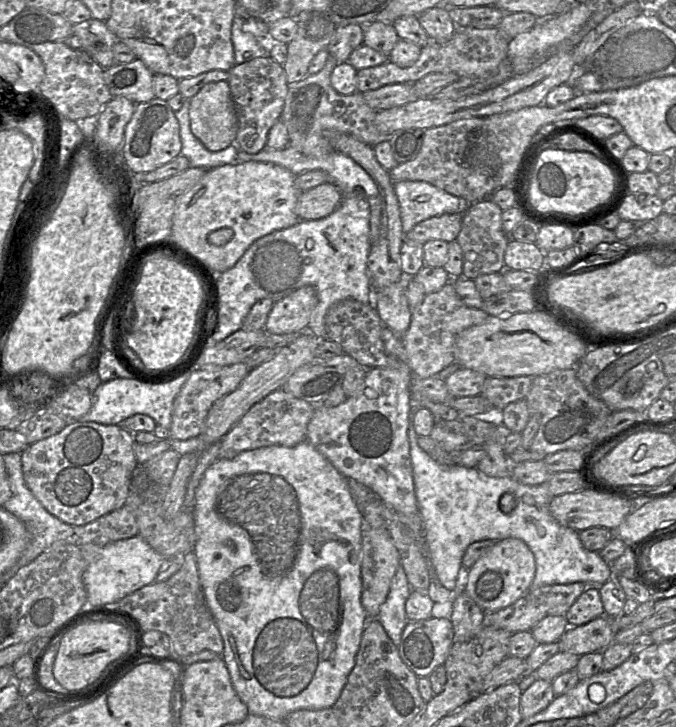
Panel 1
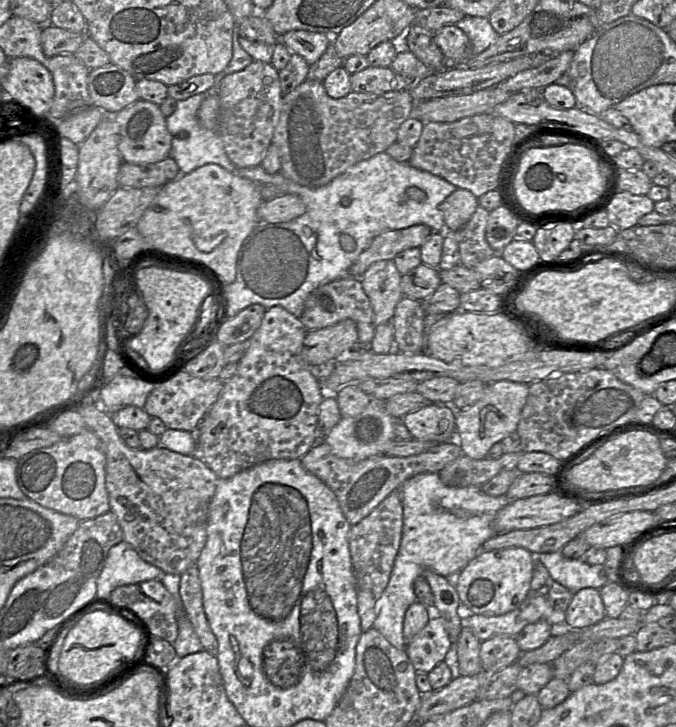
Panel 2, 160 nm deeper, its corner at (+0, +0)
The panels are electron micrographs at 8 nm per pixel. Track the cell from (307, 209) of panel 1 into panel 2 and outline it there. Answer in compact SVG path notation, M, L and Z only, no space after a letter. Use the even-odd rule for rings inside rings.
M294 194L263 201L257 210L259 223L283 223L298 218L306 212L302 199Z

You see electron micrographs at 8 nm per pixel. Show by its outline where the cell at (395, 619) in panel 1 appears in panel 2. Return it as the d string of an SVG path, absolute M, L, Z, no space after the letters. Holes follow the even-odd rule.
M422 473L412 477L401 486L400 494L401 494L402 505L403 505L403 530L402 530L401 543L393 565L389 582L380 600L378 601L377 616L373 623L373 627L376 630L378 630L394 647L398 649L405 649L407 645L407 641L403 635L403 622L404 622L404 617L407 609L409 608L410 605L412 605L414 602L417 601L417 598L414 592L415 580L421 575L423 575L423 572L425 570L432 570L437 574L440 574L446 577L447 579L454 580L456 575L458 575L478 555L478 553L482 550L483 544L487 540L491 539L496 535L493 529L493 520L495 519L495 514L498 513L498 509L502 509L503 507L508 505L512 500L510 500L506 495L499 496L499 497L489 496L481 490L481 487L468 486L468 487L458 488L458 487L446 486L441 481L438 473Z

